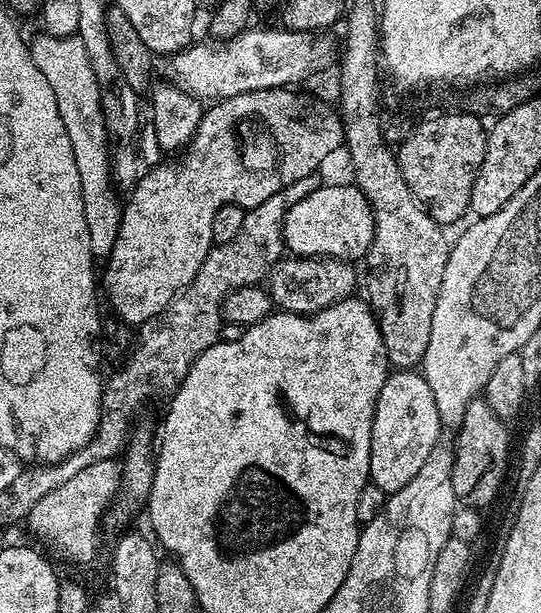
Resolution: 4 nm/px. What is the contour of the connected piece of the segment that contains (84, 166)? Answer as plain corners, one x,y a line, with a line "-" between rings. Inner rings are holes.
44,33
38,35
37,40
29,43
29,52
39,73
47,77
47,85
51,85
55,93
63,129
67,129
67,137
71,137
83,193
83,217
87,221
87,233
91,233
91,249
94,256
107,257
115,245
115,237
119,237
123,203
117,200
118,192
111,178
111,140
105,130
101,87
95,81
95,73
91,73
87,49
83,49
83,41
77,34
62,39

